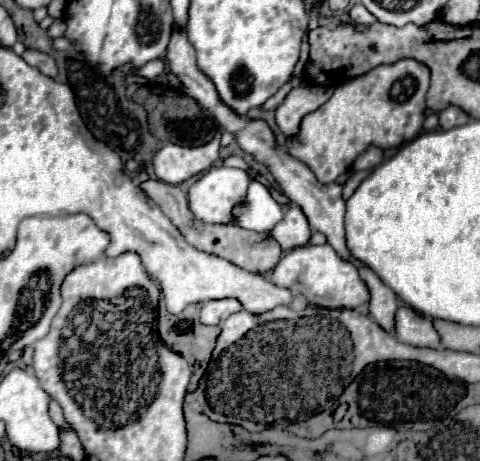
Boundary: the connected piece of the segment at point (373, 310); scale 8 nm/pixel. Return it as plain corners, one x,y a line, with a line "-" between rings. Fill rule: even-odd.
352,260
358,268
360,268
360,276
362,280
368,284
370,288
370,316
374,318
376,324
380,324
386,332
394,332
394,312
398,310
398,298
396,294
386,286
382,284
382,280
370,270
370,268
364,268
360,262

